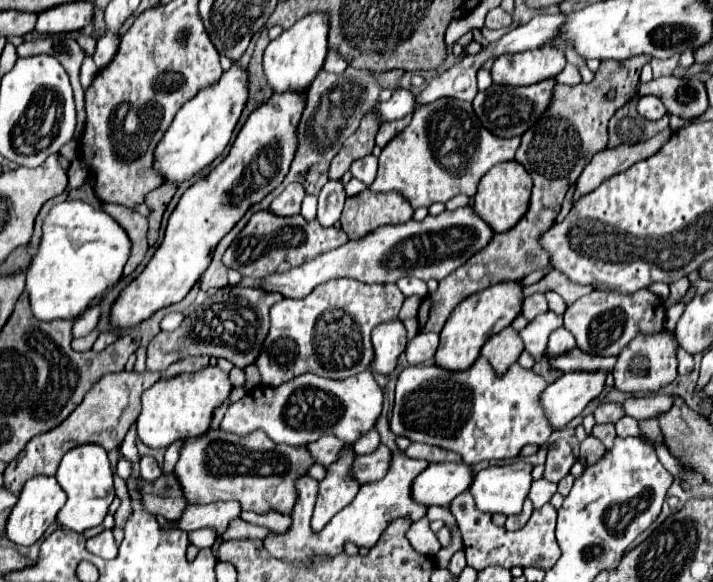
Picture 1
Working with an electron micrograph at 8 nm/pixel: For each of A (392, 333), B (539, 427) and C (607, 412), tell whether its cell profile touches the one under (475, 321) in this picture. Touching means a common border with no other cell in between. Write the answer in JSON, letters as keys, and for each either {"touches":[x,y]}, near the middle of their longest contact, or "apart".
{"A":"apart","B":{"touches":[452,369]},"C":"apart"}

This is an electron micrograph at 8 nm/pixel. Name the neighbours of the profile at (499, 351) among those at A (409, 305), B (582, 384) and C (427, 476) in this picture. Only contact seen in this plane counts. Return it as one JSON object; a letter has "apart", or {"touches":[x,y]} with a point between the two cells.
{"A":"apart","B":"apart","C":"apart"}

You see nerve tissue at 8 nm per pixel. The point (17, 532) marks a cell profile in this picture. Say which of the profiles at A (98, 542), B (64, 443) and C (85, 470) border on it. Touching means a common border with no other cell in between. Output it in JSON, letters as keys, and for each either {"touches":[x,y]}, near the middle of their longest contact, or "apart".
{"A":"apart","B":{"touches":[33,478]},"C":{"touches":[63,493]}}

